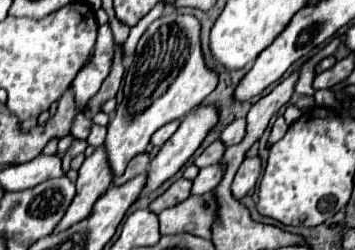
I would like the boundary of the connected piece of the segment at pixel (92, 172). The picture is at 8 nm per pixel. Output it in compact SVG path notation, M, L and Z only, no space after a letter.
M101 145L81 165L79 179L77 179L77 195L75 195L73 203L69 205L65 217L61 219L59 227L55 227L55 231L71 227L73 223L85 219L89 215L89 211L93 209L95 201L99 199L99 195L109 189L111 179L113 179L113 171L107 161L107 151Z

